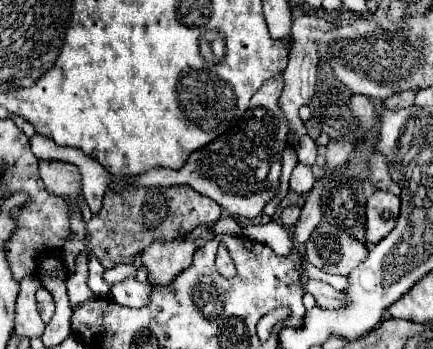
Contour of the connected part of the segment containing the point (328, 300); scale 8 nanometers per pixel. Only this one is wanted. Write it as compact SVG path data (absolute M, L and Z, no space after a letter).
M308 280L304 288L306 288L306 292L310 292L310 294L316 298L318 306L322 306L322 308L338 310L338 308L342 308L342 306L346 304L344 294L338 292L338 290L334 290L334 288L332 288L330 284L326 284L326 282L320 282L320 280Z

